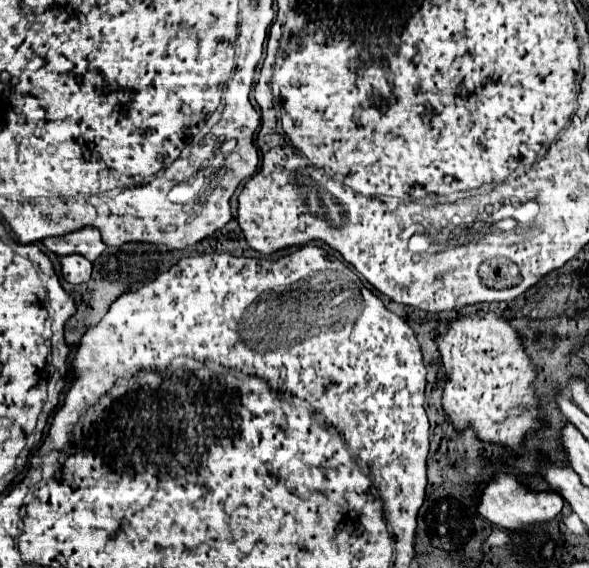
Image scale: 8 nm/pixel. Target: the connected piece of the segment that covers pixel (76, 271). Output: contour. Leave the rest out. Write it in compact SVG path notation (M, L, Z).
M64 255L62 257L62 275L68 283L84 283L90 279L92 263L82 255Z

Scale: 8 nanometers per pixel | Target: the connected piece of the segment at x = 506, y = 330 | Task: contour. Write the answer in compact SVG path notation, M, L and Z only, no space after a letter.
M486 313L482 317L480 315L458 317L456 321L450 323L448 331L440 335L436 341L438 341L446 375L448 375L442 405L444 405L444 411L448 411L454 427L462 431L464 427L470 425L474 427L474 431L478 433L482 441L502 443L520 451L526 431L536 427L536 397L530 391L530 383L536 377L536 369L528 361L528 355L524 353L524 347L520 345L518 333L508 325L508 317L496 315L496 313Z

